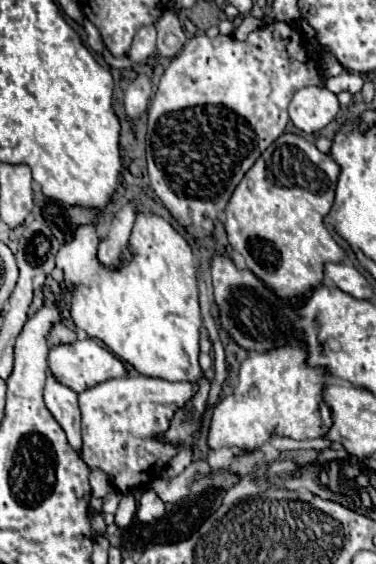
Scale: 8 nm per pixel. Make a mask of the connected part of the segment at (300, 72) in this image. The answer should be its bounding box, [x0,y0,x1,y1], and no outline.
[146,22,348,238]

